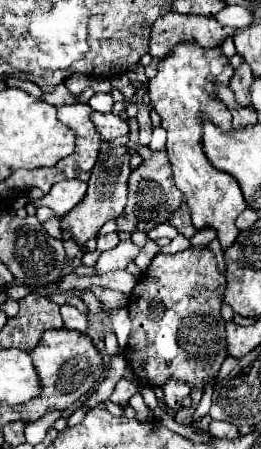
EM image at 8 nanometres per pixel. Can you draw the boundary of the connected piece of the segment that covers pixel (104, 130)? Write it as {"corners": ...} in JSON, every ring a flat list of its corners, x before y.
{"corners":[[93,111,93,113,91,113,91,121,95,123,95,129,99,131,101,141,111,141,111,139,121,137,121,135,125,135,125,133,129,131,127,121,123,121,121,117,117,117,117,115,113,115,113,113,103,115,103,113]]}

